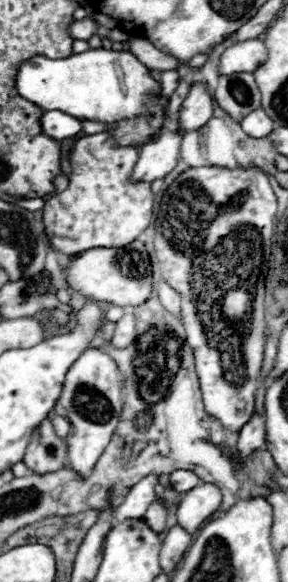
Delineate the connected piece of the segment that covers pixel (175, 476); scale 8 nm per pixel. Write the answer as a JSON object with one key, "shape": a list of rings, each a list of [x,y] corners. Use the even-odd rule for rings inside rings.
{"shape":[[[174,470],[170,474],[170,484],[178,490],[178,492],[188,492],[194,486],[198,486],[202,480],[192,472],[192,470]]]}

